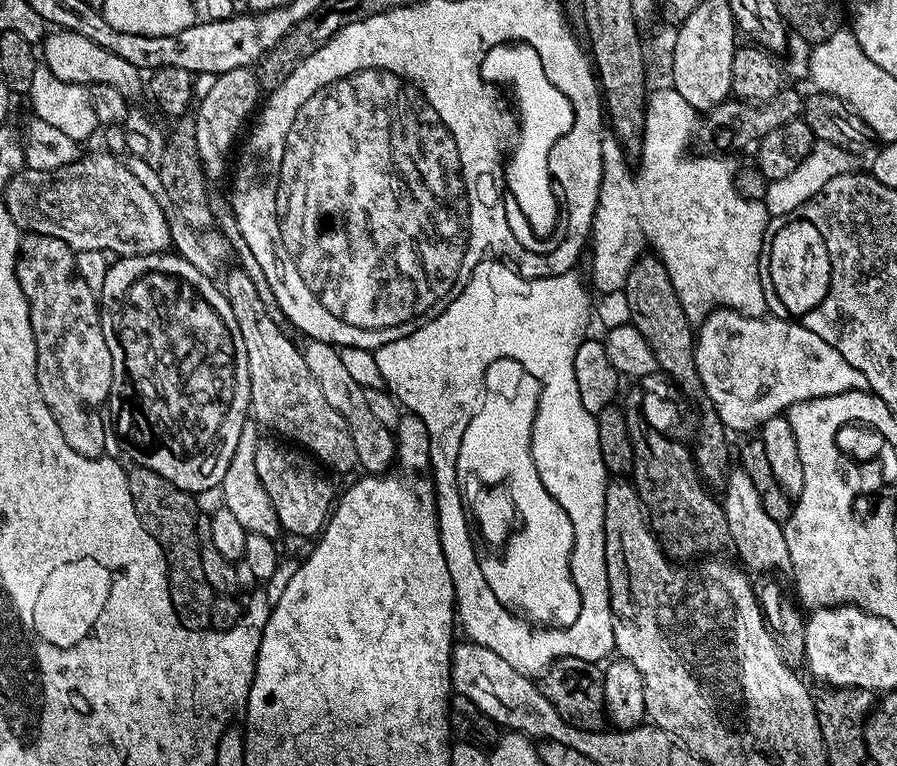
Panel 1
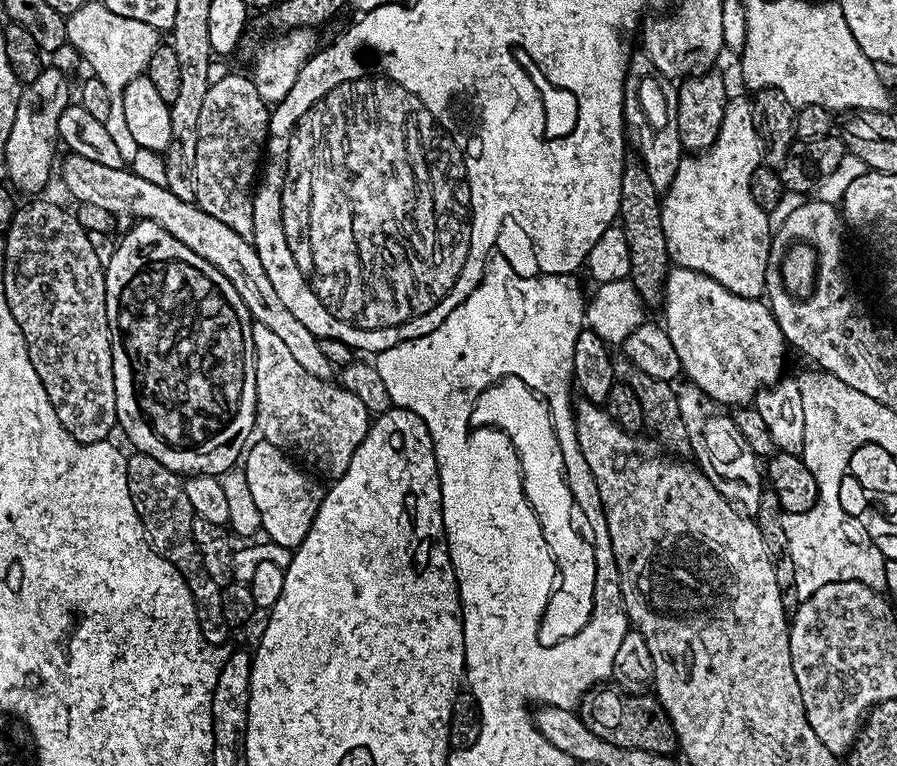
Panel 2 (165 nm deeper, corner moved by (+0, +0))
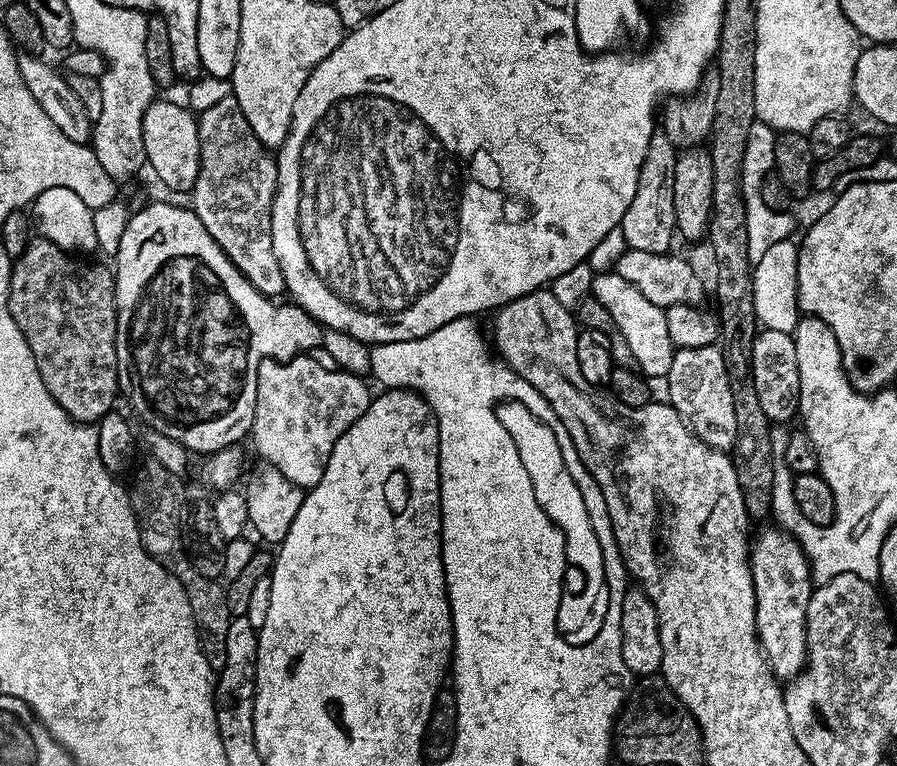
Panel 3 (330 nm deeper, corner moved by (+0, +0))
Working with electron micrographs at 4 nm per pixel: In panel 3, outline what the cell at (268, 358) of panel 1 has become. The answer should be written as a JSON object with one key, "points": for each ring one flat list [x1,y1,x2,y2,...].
{"points":[[301,354,291,360,265,358,258,366,254,422,250,433,250,440,256,443,256,456,270,466,277,467,282,475,303,490,311,490,320,481,326,470,326,462,330,462,334,442,338,442,338,438,342,438,342,434,346,434,346,430,350,430,350,426,354,426,354,422,366,414,374,399,374,392,368,389,367,379,327,363,319,364,310,357]]}

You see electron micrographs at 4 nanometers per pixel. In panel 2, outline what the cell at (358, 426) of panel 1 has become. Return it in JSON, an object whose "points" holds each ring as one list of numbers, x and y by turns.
{"points":[[71,154,65,155,65,157,61,164,59,161,58,176,60,174,64,179,64,184,74,199,81,200,84,204,93,204,94,207,101,208,104,212,117,212,120,216,132,216,131,218,136,220,156,220,164,230,170,230,170,234,174,234,174,238,178,238,178,242,190,246,190,250,194,250,194,254,206,258,206,262,210,262,215,268,222,270,222,274,226,274,226,278,230,278,230,286,234,286,234,290,238,290,238,298,242,298,242,302,246,302,246,310,250,310,253,321,267,326,290,349,290,355,306,369,306,374,314,374,314,378,322,378,323,380,333,379,332,360,324,353,323,346,325,347,325,345,322,343,321,337,314,335,308,325,303,324,299,316,292,313,292,308,285,306,282,303,282,298,278,298,278,293,274,290,274,282,270,282,270,277,267,276,266,269,262,266,262,258,258,258,256,253,256,245,249,237,234,234,234,230,230,230,230,226,226,226,226,222,218,222,218,218,206,214,206,210,202,210,199,204,178,198,178,194,174,194,163,183,157,182,155,184,154,181,147,180,146,177,139,176,136,172,128,172,127,167,101,166,99,162,90,162,90,158]]}

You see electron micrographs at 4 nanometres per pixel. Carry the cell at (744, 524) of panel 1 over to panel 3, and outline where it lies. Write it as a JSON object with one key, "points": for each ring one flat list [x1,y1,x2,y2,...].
{"points":[[711,344,675,349,666,383,667,403,684,419,697,438,712,448,731,449,736,441,738,422,734,422,734,394,730,394,730,378,726,374,723,351]]}

